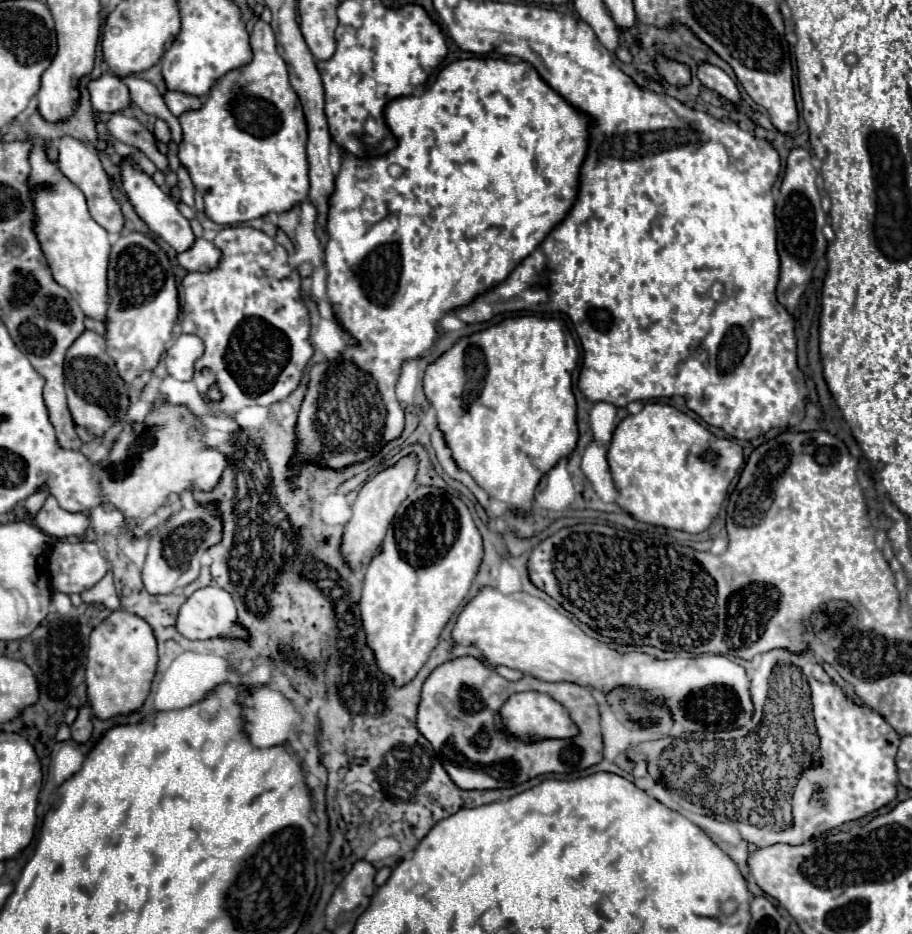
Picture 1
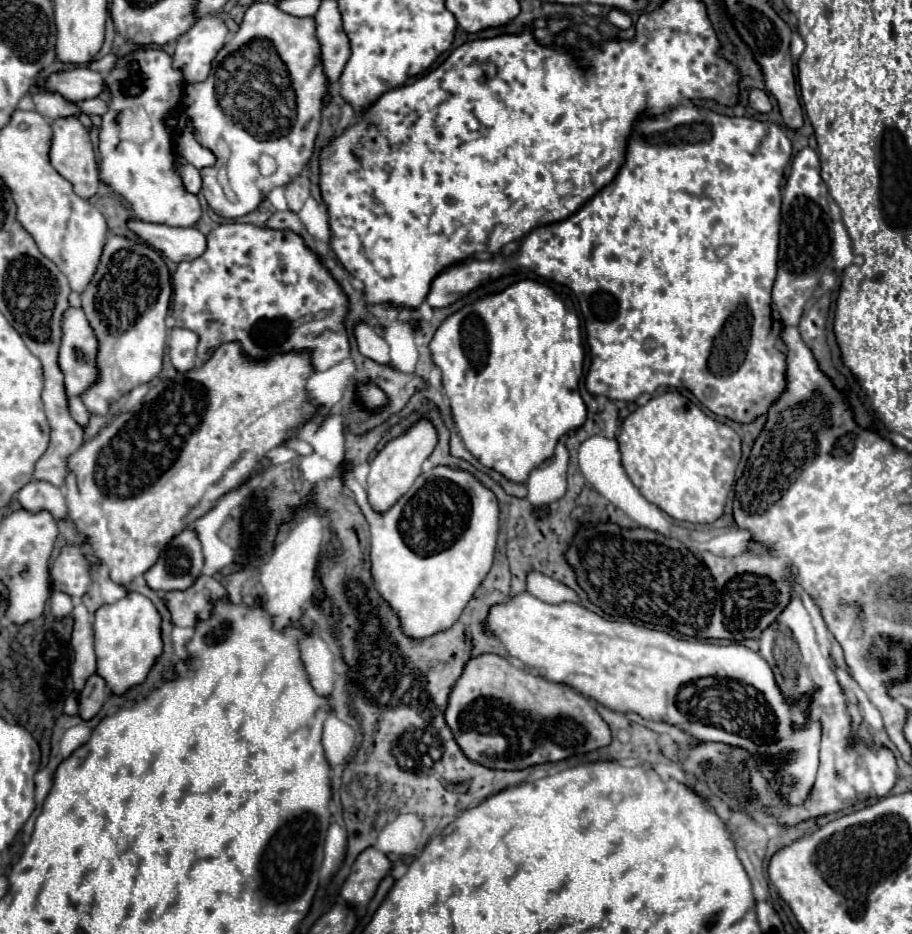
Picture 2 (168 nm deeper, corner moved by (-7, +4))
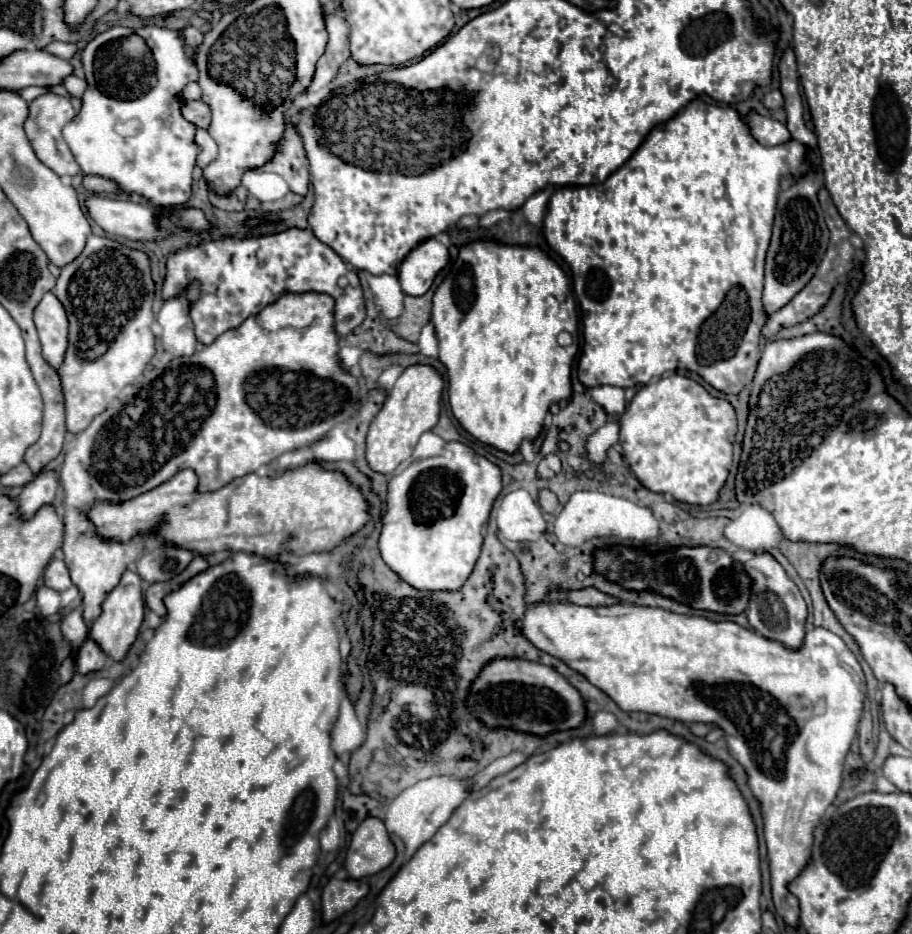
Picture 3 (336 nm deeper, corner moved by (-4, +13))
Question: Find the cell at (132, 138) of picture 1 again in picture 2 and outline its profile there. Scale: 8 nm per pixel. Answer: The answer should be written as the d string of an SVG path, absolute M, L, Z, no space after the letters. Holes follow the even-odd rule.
M89 98L83 102L75 102L75 106L85 114L99 114L99 116L103 114L103 110L107 110L105 100L101 100L101 98Z

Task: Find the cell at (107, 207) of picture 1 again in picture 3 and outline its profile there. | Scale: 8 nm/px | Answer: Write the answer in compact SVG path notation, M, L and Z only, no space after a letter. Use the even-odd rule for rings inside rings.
M46 93L46 95L42 95L42 97L38 97L38 99L34 99L30 103L30 117L24 123L26 135L28 135L30 143L32 143L38 159L44 165L48 165L54 173L58 173L60 177L74 177L74 175L80 173L80 165L76 165L76 161L72 157L72 151L68 149L68 145L62 139L62 127L68 121L72 121L72 117L76 117L76 111L74 111L72 103L66 97Z

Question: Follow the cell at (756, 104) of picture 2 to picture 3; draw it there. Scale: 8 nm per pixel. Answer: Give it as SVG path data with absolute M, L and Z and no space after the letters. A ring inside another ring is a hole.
M768 91L768 93L762 97L762 105L768 107L768 109L782 109L782 105L784 105L782 93L780 93L780 91Z

